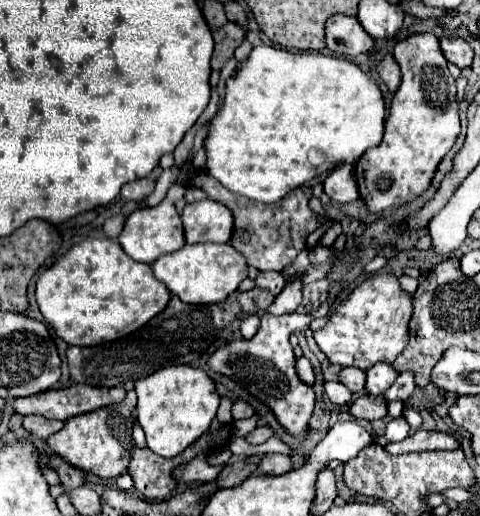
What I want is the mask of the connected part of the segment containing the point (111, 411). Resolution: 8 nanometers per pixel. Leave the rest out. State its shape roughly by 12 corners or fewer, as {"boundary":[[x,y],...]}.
{"boundary":[[131,390],[117,406],[73,416],[47,438],[57,456],[99,478],[129,464]]}

